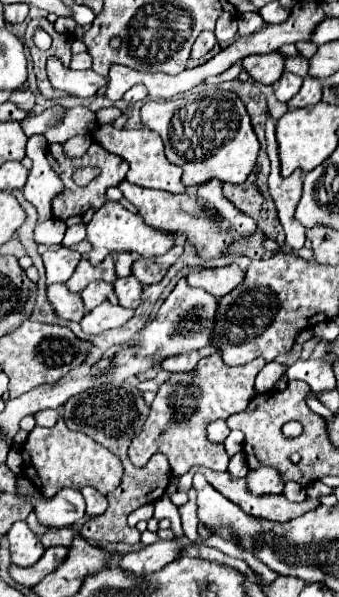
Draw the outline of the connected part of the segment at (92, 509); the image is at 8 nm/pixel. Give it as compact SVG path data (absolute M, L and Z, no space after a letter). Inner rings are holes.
M81 487L79 491L87 503L87 515L103 515L107 511L107 499L95 487Z

